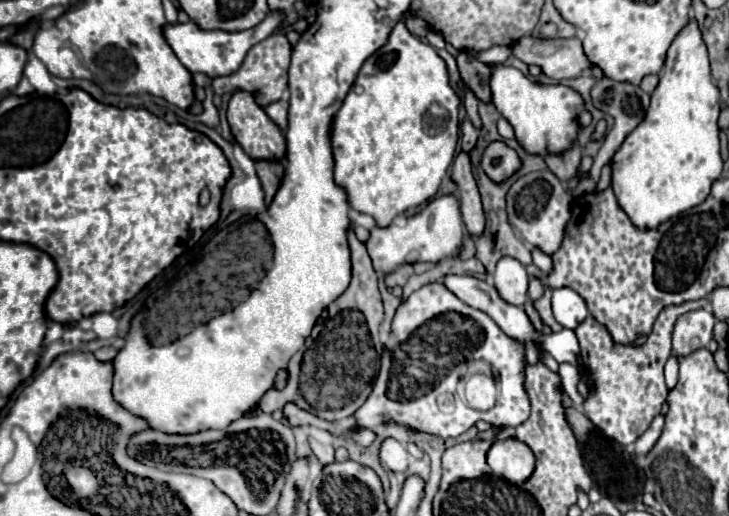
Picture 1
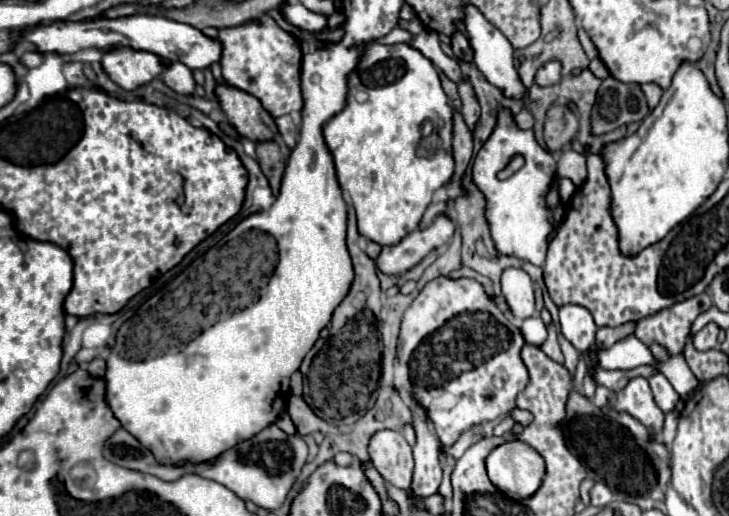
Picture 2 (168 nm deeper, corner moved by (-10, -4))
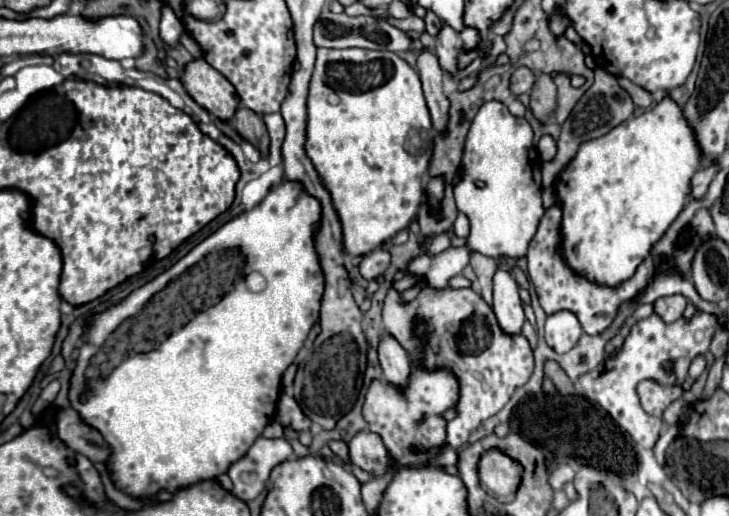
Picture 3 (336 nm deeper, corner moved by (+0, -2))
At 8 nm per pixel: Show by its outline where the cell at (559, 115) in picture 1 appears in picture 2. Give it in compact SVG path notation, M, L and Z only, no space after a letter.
M472 5L466 7L466 31L468 31L468 37L470 37L470 45L474 49L474 65L480 69L480 73L492 83L496 85L498 89L502 89L502 93L510 99L524 99L526 97L526 87L524 83L520 81L520 75L514 67L514 49L510 45L510 41L498 31L494 29L494 25L490 25L480 13L478 9L474 9Z

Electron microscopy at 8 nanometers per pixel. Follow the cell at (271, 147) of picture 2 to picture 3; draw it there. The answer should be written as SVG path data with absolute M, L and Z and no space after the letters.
M238 107L236 115L232 117L232 125L236 127L236 131L244 139L248 139L250 143L254 143L260 149L262 155L268 155L270 139L268 139L266 125L264 125L264 121L262 121L262 117L258 113L254 113L248 107Z

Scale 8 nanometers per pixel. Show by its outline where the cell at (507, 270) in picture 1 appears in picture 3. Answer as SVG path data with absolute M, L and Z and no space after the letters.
M496 271L494 275L494 315L500 329L506 335L518 335L524 325L522 301L518 297L518 285L508 271Z

